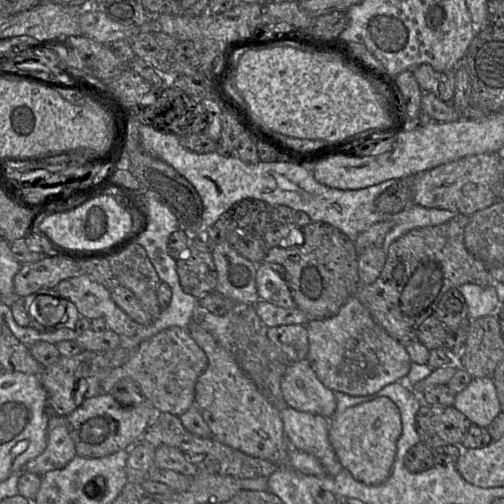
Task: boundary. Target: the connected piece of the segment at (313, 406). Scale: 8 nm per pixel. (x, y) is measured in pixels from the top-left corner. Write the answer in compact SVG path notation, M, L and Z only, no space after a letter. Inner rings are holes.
M307 359L291 362L282 378L281 389L287 405L331 419L337 401L334 392L317 377Z

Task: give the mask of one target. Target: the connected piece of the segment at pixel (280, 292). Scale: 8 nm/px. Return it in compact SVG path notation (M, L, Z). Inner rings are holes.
M275 263L257 264L257 292L260 300L283 308L296 307L284 278L284 267Z

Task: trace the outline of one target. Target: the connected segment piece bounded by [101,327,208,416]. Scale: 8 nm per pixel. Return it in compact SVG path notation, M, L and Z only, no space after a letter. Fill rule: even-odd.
M169 327L139 343L134 348L132 357L124 365L110 369L101 381L101 392L109 393L118 381L123 378L130 378L138 383L143 397L157 412L181 416L194 404L195 385L199 376L207 368L207 364L206 354L192 339L188 329Z

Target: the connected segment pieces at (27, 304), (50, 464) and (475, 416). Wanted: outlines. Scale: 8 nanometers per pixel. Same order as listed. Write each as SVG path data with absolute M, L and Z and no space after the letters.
M42 289L22 300L30 327L40 332L74 328L81 317L76 306L56 289Z
M50 415L47 425L47 446L37 457L28 461L24 467L39 476L64 468L76 456L74 442L68 431L66 416Z
M492 377L473 378L464 390L456 394L453 406L472 424L487 428L501 412L497 389Z

